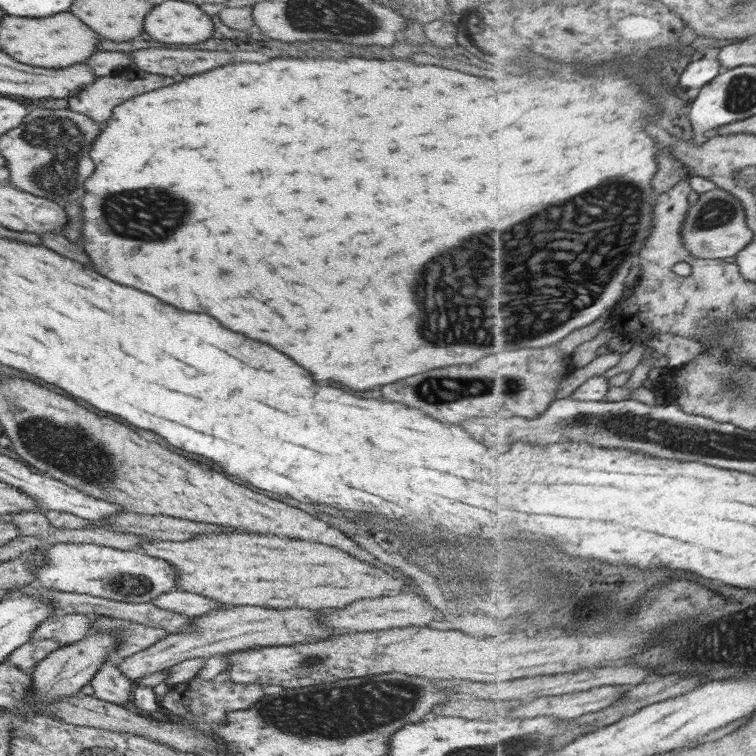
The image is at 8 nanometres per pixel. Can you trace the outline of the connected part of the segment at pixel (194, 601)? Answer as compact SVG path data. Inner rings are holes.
M179 589L171 590L155 596L149 600L154 607L171 612L197 617L201 614L207 614L211 610L229 607L223 603L210 599L200 594L181 591Z

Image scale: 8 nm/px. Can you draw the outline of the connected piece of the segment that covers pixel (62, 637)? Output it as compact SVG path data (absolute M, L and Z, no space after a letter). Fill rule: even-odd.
M54 614L33 628L30 639L55 639L59 647L81 640L91 632L93 617L82 614Z

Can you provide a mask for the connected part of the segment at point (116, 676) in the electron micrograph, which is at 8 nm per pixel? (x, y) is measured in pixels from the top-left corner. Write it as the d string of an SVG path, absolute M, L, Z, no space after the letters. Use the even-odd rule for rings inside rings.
M116 658L105 660L89 681L92 696L113 704L125 704L131 696L131 680L117 670Z

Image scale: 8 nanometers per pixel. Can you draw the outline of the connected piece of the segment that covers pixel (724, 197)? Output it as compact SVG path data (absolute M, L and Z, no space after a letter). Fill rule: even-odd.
M720 186L717 190L701 194L697 201L691 204L681 236L691 254L701 259L736 257L755 240L752 228L748 224L744 204Z

